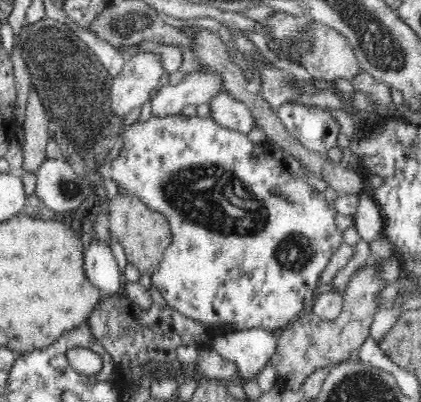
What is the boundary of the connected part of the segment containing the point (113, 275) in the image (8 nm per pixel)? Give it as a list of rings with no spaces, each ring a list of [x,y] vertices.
[[[94,236],[89,248],[84,249],[84,269],[87,278],[105,293],[117,293],[119,289],[119,266],[111,247]]]

